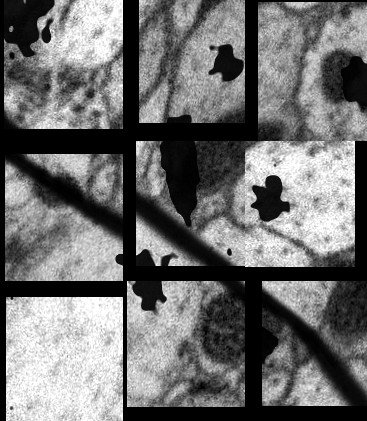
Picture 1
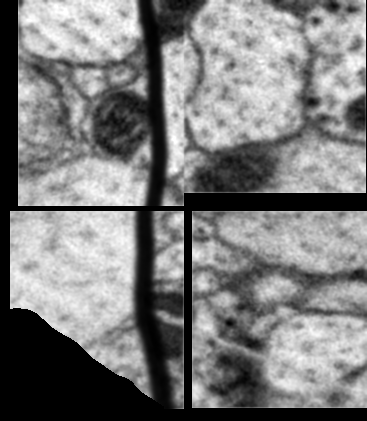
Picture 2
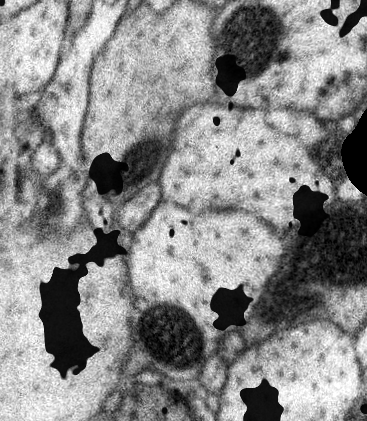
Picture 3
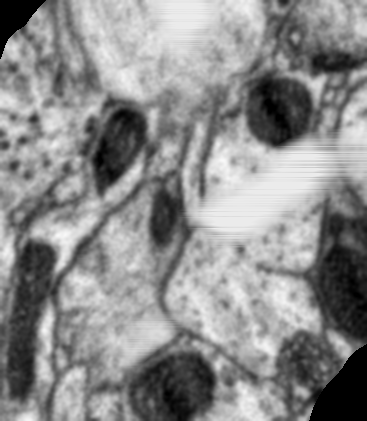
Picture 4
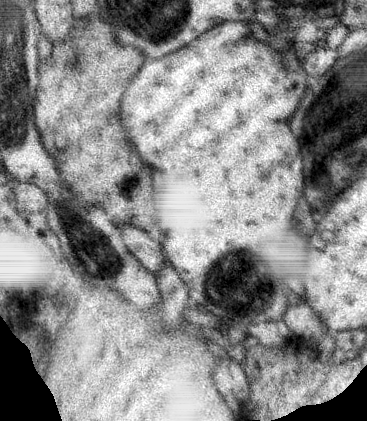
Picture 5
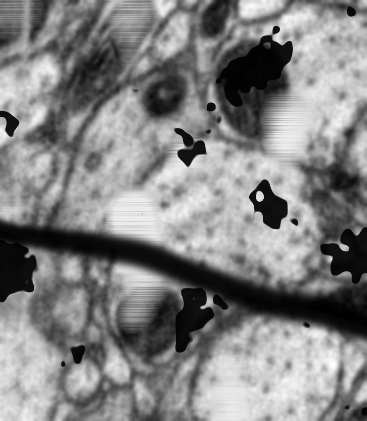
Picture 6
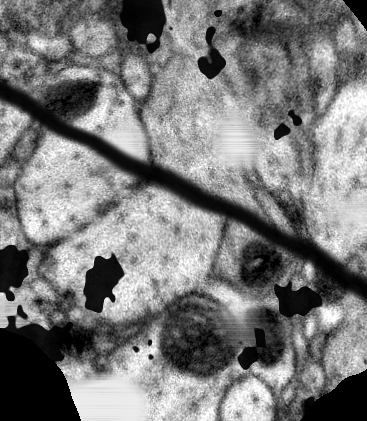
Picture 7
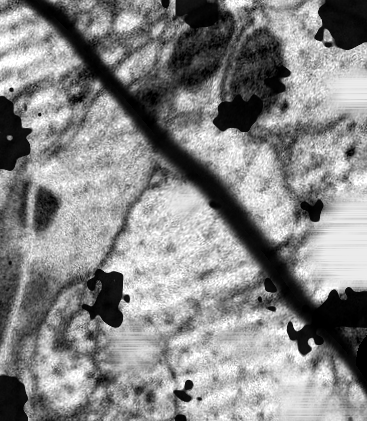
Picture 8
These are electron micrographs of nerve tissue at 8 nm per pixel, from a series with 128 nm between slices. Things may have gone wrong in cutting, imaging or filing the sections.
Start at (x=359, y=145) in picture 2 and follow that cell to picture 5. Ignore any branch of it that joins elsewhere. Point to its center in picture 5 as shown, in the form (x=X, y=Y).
(x=84, y=80)

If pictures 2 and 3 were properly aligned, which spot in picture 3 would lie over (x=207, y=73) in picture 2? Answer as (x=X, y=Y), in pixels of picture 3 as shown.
(x=237, y=199)

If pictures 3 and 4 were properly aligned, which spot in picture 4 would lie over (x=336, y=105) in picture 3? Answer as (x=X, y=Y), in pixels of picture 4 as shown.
(x=285, y=399)

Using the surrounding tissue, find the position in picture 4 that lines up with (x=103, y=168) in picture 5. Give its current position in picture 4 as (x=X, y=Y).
(x=143, y=219)

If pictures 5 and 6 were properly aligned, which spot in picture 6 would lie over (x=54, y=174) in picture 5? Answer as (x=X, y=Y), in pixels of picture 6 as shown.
(x=80, y=165)

